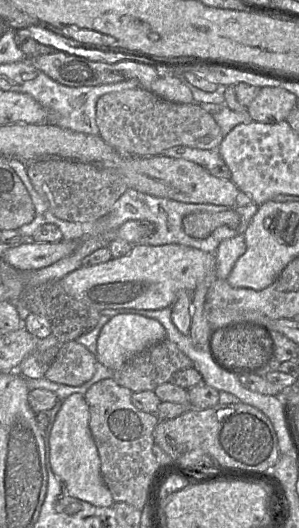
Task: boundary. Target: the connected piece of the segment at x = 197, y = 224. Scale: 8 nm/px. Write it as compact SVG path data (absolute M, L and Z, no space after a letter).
M230 209L225 212L193 212L183 218L185 233L191 237L207 238L217 227L236 228L240 223L240 215Z

